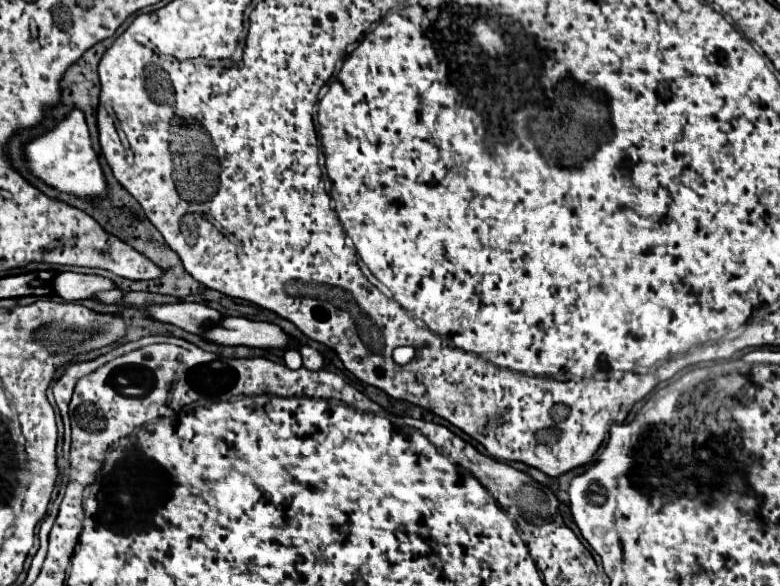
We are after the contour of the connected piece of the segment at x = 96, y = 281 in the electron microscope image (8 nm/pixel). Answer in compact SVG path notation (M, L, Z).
M60 273L54 277L52 289L54 295L58 295L64 301L82 301L90 299L94 293L114 289L116 285L110 279L104 279L100 275L84 275L84 273Z

